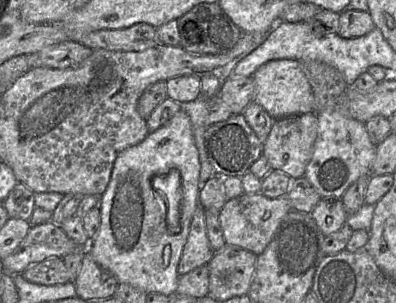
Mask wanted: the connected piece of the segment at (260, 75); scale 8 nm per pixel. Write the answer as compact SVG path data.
M280 59L260 66L252 75L254 79L253 101L265 109L274 119L315 112L315 99L310 83L298 60Z

